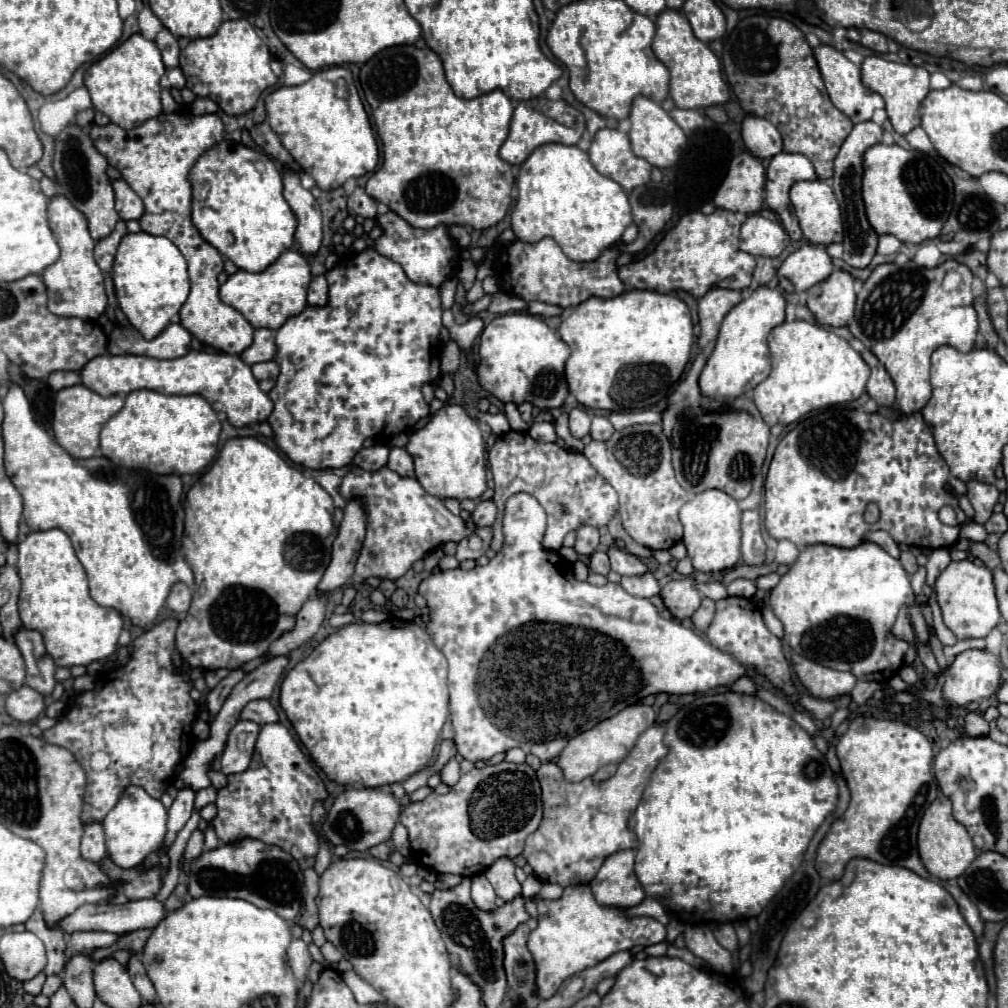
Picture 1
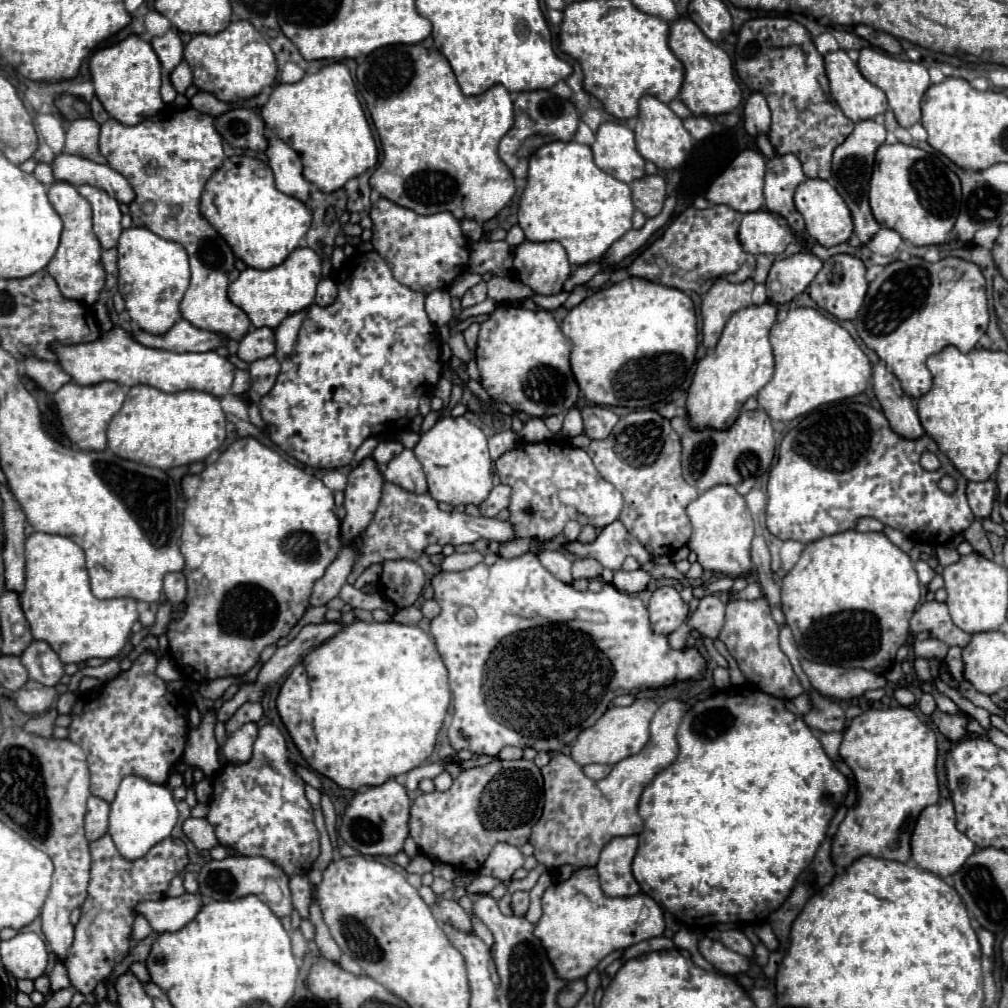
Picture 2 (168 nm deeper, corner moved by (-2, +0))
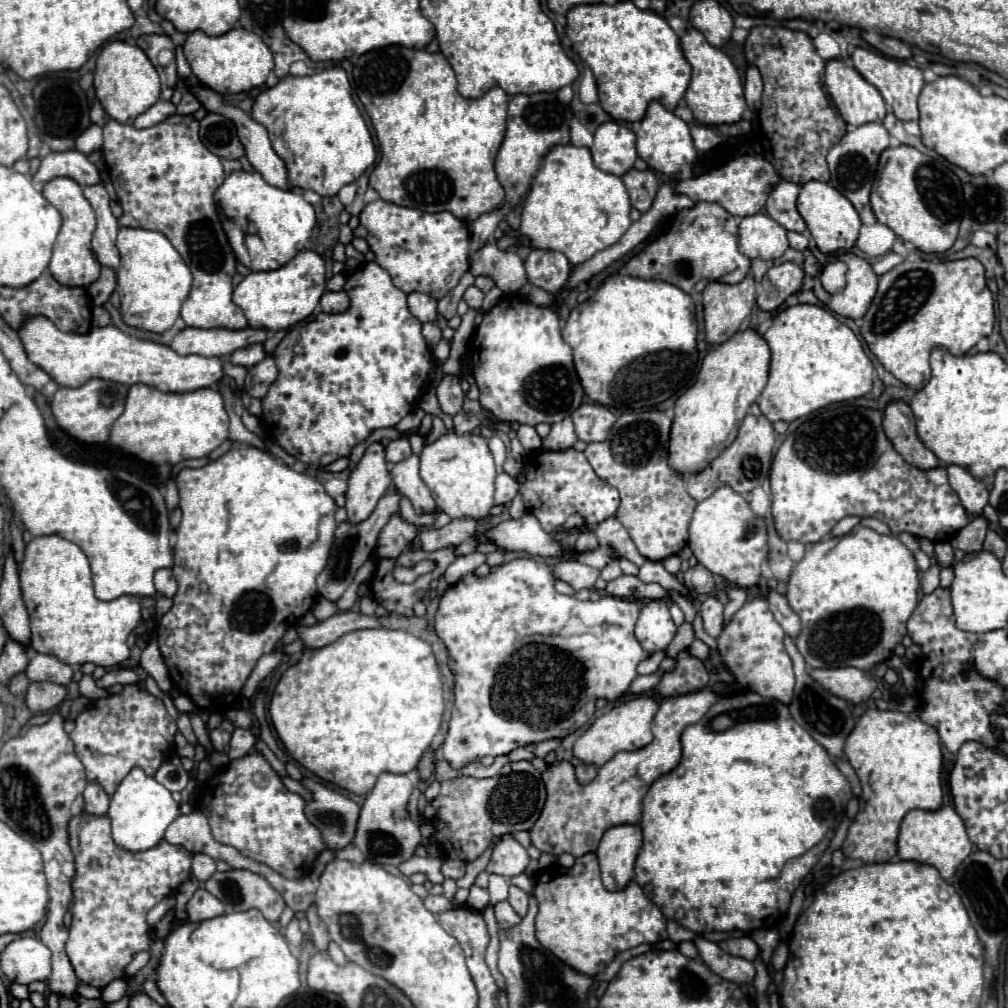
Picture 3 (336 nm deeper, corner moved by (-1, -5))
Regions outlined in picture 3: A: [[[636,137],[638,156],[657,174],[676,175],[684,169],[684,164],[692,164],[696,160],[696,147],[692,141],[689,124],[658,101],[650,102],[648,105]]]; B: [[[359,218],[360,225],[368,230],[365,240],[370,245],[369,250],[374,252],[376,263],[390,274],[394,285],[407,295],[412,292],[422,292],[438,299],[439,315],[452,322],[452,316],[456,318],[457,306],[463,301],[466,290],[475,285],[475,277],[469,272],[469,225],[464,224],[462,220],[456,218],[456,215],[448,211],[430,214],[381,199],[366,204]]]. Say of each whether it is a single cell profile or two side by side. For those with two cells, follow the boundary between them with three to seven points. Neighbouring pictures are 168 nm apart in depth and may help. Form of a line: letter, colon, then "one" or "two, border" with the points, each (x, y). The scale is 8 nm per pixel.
A: one
B: two, border (468, 271), (462, 275), (452, 289), (438, 300)

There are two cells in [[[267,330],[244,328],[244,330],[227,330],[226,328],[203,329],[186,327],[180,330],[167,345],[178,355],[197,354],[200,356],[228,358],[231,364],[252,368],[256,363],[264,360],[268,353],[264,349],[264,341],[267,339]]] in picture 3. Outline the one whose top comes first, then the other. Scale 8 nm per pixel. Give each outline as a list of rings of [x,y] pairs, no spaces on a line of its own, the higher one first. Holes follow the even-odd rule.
[[[186,327],[180,330],[167,345],[178,355],[197,354],[224,360],[240,348],[254,343],[264,343],[267,339],[266,331],[250,327],[244,330]]]
[[[254,343],[240,348],[240,350],[236,350],[228,359],[231,364],[244,368],[252,368],[256,363],[264,360],[266,355],[268,355],[268,353],[264,349],[264,344]]]

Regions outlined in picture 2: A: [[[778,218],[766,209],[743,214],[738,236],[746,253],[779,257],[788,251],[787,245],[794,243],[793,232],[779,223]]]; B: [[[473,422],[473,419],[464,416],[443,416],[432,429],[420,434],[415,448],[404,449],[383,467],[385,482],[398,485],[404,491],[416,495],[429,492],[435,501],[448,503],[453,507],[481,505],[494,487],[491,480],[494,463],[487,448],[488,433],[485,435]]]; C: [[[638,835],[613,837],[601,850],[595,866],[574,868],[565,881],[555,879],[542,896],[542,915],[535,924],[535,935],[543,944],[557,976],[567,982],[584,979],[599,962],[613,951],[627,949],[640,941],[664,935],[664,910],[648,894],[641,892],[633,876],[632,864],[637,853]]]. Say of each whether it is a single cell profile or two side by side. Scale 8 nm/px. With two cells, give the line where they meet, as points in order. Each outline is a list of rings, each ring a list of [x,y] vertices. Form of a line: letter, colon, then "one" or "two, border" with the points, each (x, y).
A: one
B: two, border (412, 449), (414, 456), (422, 467), (428, 491)
C: two, border (595, 866), (599, 886), (607, 895), (627, 896), (640, 892)

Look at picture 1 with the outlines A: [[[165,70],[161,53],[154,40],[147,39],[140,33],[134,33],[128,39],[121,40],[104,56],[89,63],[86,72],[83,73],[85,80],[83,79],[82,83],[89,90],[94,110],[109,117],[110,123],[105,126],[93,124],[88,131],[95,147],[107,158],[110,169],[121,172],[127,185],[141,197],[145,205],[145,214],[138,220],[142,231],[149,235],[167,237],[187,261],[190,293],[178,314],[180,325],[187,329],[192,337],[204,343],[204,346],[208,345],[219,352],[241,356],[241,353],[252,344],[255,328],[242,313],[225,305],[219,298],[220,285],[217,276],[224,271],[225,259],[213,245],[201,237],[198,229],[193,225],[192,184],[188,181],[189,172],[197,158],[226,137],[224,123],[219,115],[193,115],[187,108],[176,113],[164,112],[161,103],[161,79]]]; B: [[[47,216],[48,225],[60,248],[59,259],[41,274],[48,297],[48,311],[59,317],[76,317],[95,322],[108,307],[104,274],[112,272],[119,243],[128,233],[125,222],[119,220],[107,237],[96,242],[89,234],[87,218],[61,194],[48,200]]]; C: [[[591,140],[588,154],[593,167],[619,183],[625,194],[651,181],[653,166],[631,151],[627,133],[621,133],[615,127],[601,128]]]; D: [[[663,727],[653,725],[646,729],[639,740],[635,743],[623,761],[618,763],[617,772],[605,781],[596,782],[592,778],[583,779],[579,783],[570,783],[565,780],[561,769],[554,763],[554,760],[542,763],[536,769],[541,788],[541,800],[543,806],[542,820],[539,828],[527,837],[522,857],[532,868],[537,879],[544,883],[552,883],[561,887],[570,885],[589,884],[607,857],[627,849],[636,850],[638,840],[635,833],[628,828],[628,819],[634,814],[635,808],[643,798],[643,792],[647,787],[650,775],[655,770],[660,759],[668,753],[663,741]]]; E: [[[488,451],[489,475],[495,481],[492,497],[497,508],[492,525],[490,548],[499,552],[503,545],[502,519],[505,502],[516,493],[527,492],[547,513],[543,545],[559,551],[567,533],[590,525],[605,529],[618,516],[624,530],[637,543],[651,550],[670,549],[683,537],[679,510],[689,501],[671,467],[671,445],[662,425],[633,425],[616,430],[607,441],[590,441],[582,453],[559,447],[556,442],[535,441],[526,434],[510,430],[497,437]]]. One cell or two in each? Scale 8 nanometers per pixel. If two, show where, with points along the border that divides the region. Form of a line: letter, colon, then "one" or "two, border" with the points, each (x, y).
A: two, border (163, 112), (144, 120), (130, 129), (125, 129), (114, 122), (110, 123)
B: two, border (96, 242), (93, 247), (93, 257), (104, 273)
C: one
D: one
E: two, border (582, 452), (590, 464), (616, 492), (618, 501), (617, 515)

